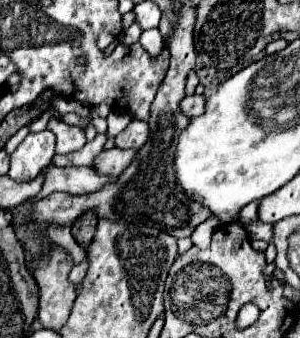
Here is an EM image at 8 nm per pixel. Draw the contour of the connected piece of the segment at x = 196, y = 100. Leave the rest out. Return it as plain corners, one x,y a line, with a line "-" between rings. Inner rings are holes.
192,94
192,96
186,96
180,104
182,112
190,118
194,116
202,116
204,110
206,110
206,96
204,94

